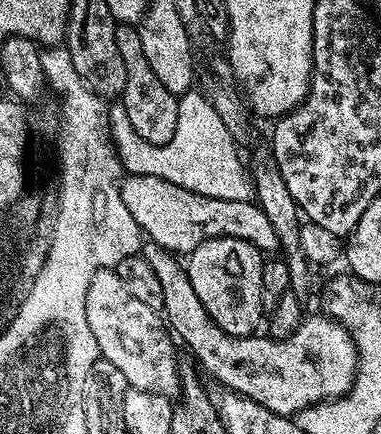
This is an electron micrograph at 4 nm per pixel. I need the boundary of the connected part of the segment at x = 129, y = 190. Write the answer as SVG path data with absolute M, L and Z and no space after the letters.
M127 173L120 187L132 219L136 220L142 234L158 245L147 245L144 256L148 264L152 264L164 291L161 313L165 325L179 343L182 341L194 353L193 361L203 371L208 370L217 385L227 386L237 394L256 400L256 404L287 416L296 415L317 402L341 398L349 392L358 371L358 349L350 333L335 318L322 312L311 318L310 315L303 317L300 328L296 328L290 338L237 338L221 330L212 316L208 316L202 298L196 296L194 281L188 276L185 265L166 251L188 256L200 244L224 236L248 240L263 252L277 251L280 243L276 228L257 201L200 196L188 188L180 188L180 184L147 174Z

